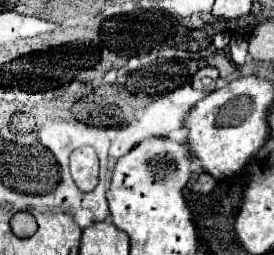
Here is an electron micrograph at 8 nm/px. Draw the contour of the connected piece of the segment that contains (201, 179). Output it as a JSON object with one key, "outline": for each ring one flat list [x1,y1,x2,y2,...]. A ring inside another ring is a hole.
{"outline":[[205,172,203,174,199,174,197,176,197,190,201,192,201,194,209,194,213,188,215,188,215,184,217,184,217,180,213,178,213,176,207,176]]}

